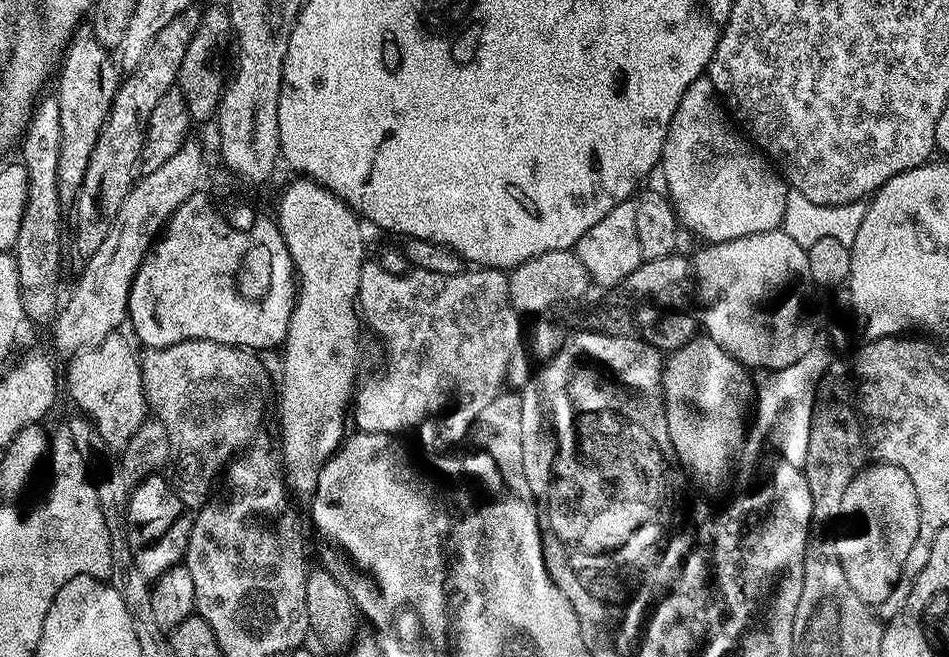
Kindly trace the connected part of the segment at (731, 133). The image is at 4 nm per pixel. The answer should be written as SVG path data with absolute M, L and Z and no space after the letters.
M708 75L690 82L686 94L682 94L682 102L678 102L678 110L674 110L674 118L660 155L660 164L666 170L667 197L672 202L672 209L687 231L689 228L694 235L701 236L701 241L709 244L730 242L734 238L781 227L790 191L783 175L778 174L777 169L737 131L725 105L717 96L717 90Z

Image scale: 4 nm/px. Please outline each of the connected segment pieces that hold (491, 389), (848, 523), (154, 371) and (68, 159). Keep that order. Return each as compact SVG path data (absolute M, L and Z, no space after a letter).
M365 262L360 268L360 285L356 295L356 304L363 323L372 327L372 332L384 343L384 372L372 376L369 380L361 379L350 401L350 420L356 423L355 427L361 432L381 432L387 436L408 437L413 436L420 444L432 448L428 450L448 450L456 444L464 435L468 436L473 431L473 424L478 414L494 398L502 392L506 384L508 363L520 345L520 320L521 313L514 310L510 302L510 290L508 289L508 277L499 268L473 267L458 274L434 274L430 270L412 268L406 273L390 274L377 262Z
M877 461L857 472L842 496L842 506L839 515L842 528L835 539L836 552L842 562L843 573L850 583L850 588L872 607L884 604L886 598L893 592L893 586L900 580L904 572L906 558L910 549L918 539L918 525L921 515L918 509L918 494L915 493L914 482L902 467Z
M187 340L165 348L149 348L143 353L140 369L142 370L142 382L144 383L144 396L148 400L148 407L154 413L155 419L160 420L162 426L166 426L166 434L170 438L170 473L172 472L170 483L172 489L178 494L178 498L182 498L182 502L189 510L199 510L209 503L210 497L213 495L213 493L211 494L212 483L219 476L221 479L226 465L255 437L252 435L259 430L260 423L264 420L264 400L260 397L259 390L256 389L264 380L264 364L256 356L259 355L255 351L246 348L235 348L233 344L223 344L213 340Z
M81 26L68 39L68 47L64 49L58 65L60 81L54 92L54 99L58 102L58 122L62 126L62 150L58 154L58 194L64 202L75 201L80 194L88 159L90 154L94 154L94 146L110 114L112 99L120 88L122 76L117 61L108 56L111 56L109 49L104 48L98 38L94 38L92 27Z

